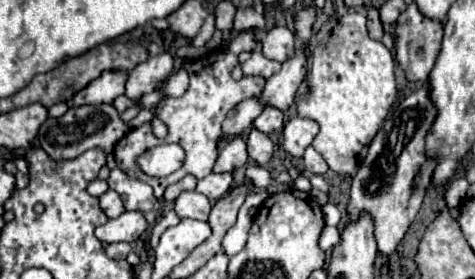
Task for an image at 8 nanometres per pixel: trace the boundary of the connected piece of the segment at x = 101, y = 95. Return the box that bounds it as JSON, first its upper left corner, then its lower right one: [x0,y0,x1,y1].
[68,69,128,107]

